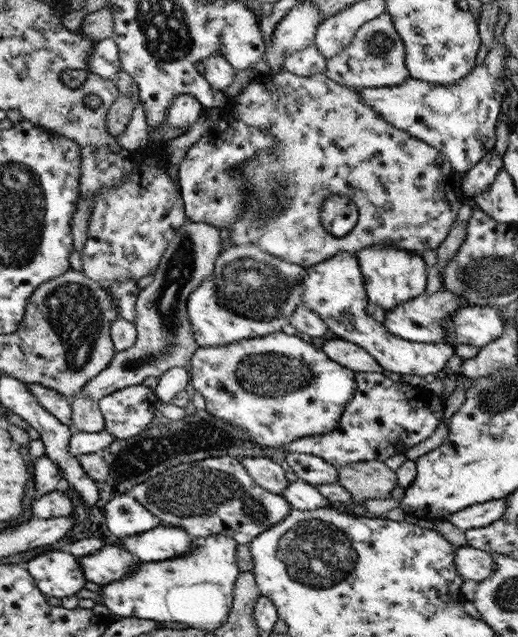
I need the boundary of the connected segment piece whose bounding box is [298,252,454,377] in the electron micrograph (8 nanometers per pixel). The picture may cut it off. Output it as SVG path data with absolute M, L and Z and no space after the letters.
M338 252L331 258L311 266L305 266L301 278L302 302L299 305L310 308L327 325L328 335L356 344L369 354L377 365L393 374L403 377L414 374L424 377L427 374L441 375L445 364L453 356L454 347L447 343L409 342L393 336L382 323L373 320L366 312L368 300L359 270L358 260L348 252Z

